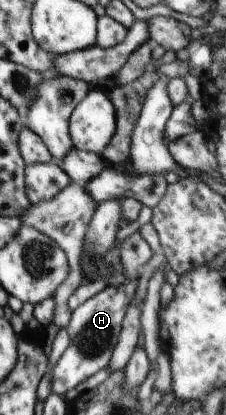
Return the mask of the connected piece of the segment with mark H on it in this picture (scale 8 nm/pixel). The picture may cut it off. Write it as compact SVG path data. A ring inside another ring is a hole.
M132 280L122 286L107 286L72 312L68 330L65 330L70 332L70 346L55 364L51 380L52 394L64 397L82 381L109 366L114 348L119 342L126 308L135 298L137 283L137 280Z

